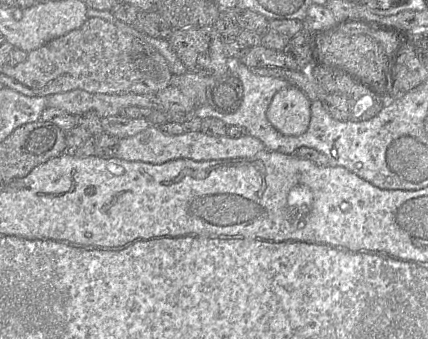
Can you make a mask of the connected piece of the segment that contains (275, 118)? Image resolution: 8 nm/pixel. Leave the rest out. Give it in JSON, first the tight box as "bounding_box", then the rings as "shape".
{"bounding_box":[266,85,310,136],"shape":[[[289,85],[275,93],[266,116],[271,125],[282,134],[298,136],[308,129],[310,103],[299,88]]]}

